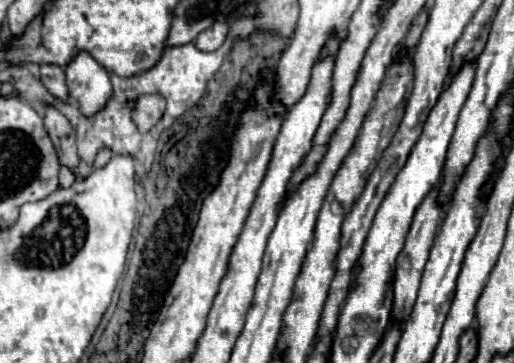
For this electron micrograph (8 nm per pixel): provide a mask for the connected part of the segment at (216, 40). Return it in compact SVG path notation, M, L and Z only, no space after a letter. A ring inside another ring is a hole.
M216 22L212 28L210 28L210 34L208 32L202 32L198 38L196 38L196 42L194 42L194 46L198 48L198 50L204 50L204 52L214 52L214 50L218 50L222 44L224 44L224 34L226 34L226 24L222 24L222 22Z

